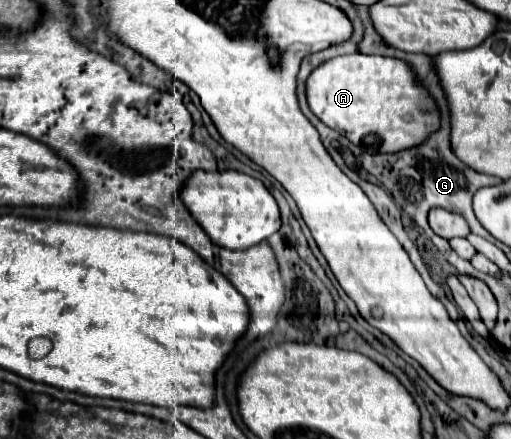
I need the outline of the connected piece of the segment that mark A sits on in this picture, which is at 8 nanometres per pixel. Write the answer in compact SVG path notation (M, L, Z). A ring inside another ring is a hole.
M355 53L325 61L307 79L307 101L311 111L327 127L343 133L353 145L359 145L367 153L397 153L411 149L425 143L431 133L439 131L439 121L427 121L425 113L427 105L433 103L433 97L423 85L419 85L419 79L411 65L393 57Z

